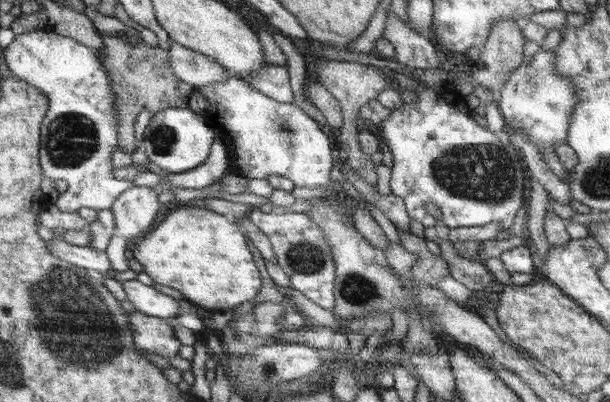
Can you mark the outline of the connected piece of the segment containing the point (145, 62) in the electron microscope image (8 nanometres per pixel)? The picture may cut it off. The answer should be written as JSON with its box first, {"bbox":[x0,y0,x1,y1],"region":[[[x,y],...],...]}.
{"bbox":[96,33,189,154],"region":[[[102,33],[104,48],[96,50],[102,61],[102,69],[110,74],[113,93],[117,96],[114,100],[114,107],[117,110],[117,134],[118,145],[121,151],[126,154],[134,154],[139,147],[135,138],[135,122],[138,115],[147,110],[156,114],[165,108],[186,107],[189,99],[183,97],[178,91],[180,78],[173,73],[172,61],[169,59],[169,52],[162,48],[152,48],[146,42],[137,42],[134,37],[127,34]]]}

